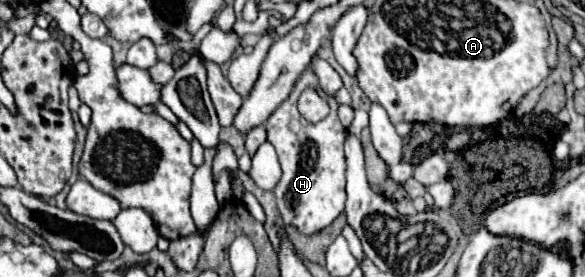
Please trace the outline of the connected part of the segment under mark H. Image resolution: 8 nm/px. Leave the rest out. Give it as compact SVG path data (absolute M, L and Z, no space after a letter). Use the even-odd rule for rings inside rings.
M306 70L298 78L292 94L274 110L274 114L268 118L264 126L268 132L268 142L276 148L282 166L282 178L274 188L282 222L286 228L294 226L296 230L300 230L300 234L318 234L320 230L324 230L324 226L330 226L344 212L346 200L344 194L346 164L342 150L346 140L346 128L338 118L338 102L332 96L324 94L324 90L318 86L318 78L310 70ZM306 88L316 90L322 98L326 98L330 106L330 114L316 124L308 122L298 112L296 106L300 94Z

